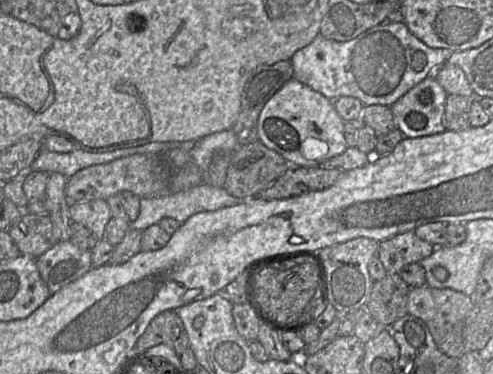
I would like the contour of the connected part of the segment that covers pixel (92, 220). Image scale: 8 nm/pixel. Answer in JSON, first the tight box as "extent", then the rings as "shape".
{"extent":[69,200,112,241],"shape":[[[92,200],[69,205],[71,222],[79,223],[89,229],[99,241],[103,240],[107,224],[112,218],[106,200]]]}

